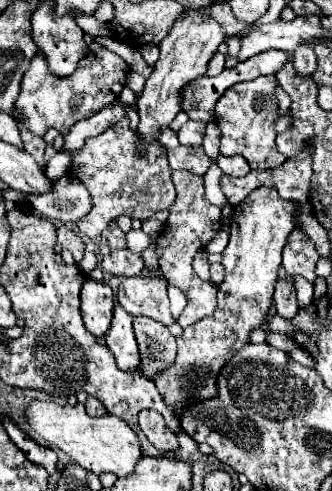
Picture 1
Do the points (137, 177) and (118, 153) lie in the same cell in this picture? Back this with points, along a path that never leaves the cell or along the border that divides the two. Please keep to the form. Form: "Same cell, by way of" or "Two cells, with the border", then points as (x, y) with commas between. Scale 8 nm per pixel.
Same cell, by way of (122, 168)

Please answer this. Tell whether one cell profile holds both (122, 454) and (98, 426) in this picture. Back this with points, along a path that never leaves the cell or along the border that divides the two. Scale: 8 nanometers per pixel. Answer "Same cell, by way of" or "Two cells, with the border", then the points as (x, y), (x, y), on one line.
Same cell, by way of (114, 443)

